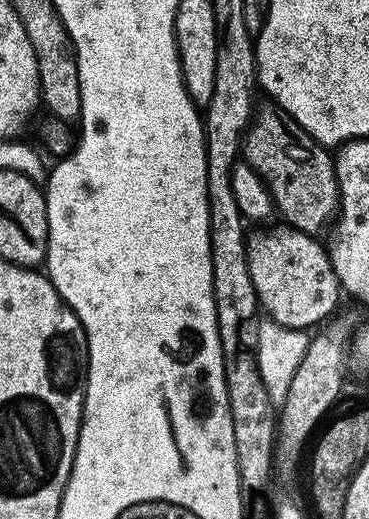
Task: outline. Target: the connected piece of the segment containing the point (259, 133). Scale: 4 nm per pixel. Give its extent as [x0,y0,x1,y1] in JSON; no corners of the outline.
[243,104,341,235]

